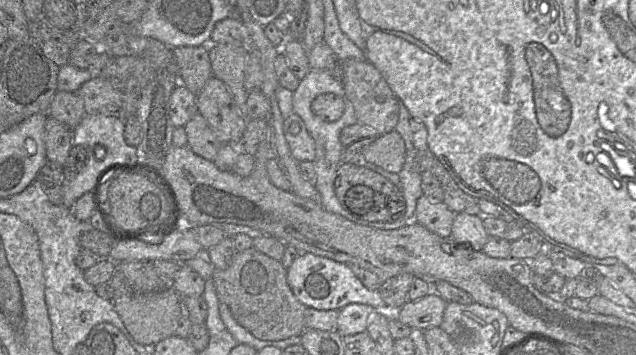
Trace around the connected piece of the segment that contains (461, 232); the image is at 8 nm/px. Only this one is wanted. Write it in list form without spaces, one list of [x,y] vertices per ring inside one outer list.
[[[457,213],[452,227],[452,240],[459,245],[469,246],[476,251],[483,251],[489,234],[483,226],[483,216]]]

